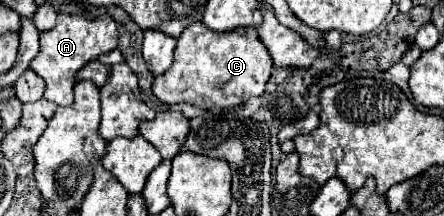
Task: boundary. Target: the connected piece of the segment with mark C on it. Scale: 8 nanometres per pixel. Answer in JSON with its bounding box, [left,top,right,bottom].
[153,22,273,110]

